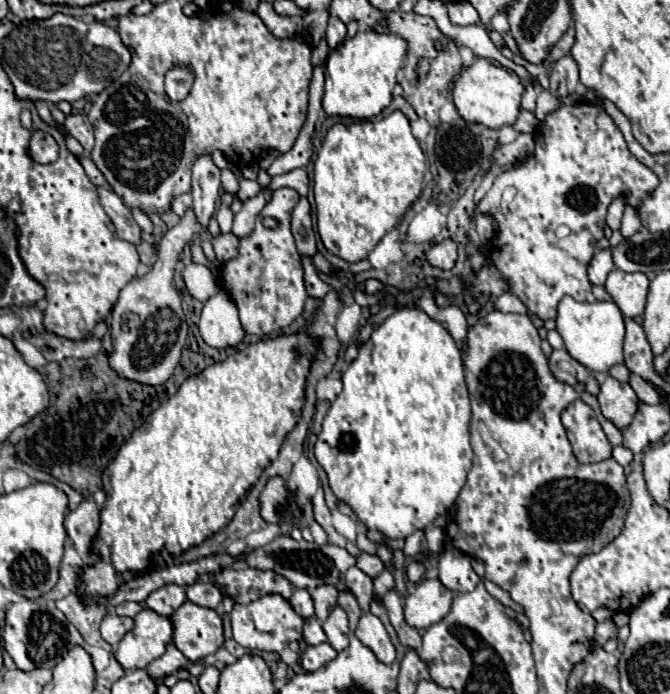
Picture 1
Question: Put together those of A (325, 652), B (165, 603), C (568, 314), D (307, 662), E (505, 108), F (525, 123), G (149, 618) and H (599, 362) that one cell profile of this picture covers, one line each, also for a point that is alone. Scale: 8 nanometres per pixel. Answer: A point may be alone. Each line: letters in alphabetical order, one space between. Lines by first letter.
A D
B
C H
E
F
G

